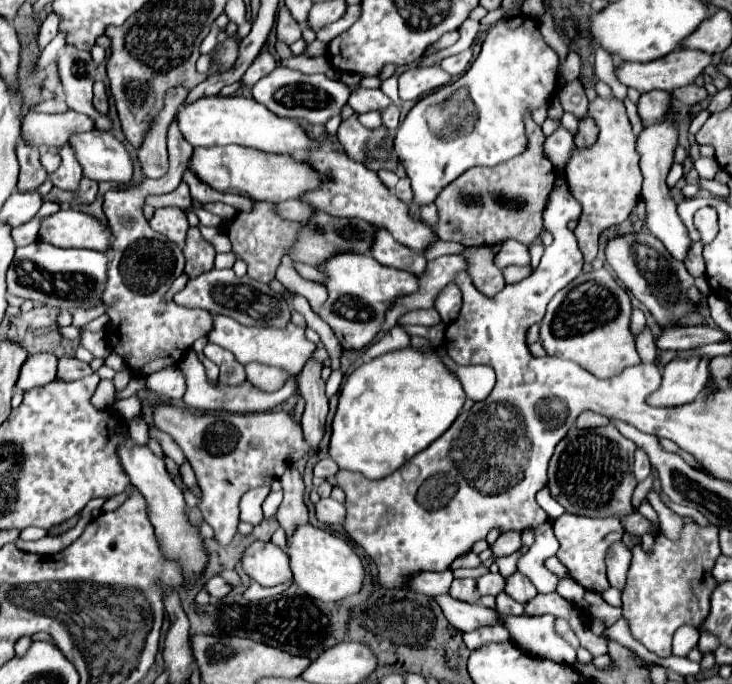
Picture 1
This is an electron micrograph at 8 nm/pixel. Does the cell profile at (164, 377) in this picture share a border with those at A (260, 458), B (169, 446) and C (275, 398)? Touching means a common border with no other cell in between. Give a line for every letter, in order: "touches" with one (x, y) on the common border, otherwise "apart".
A: touches (169, 401)
B: apart
C: touches (184, 382)

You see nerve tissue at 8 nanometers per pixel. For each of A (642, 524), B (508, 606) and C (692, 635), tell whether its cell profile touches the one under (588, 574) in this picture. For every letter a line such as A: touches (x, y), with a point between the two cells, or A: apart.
A: touches (622, 526)
B: apart
C: apart

